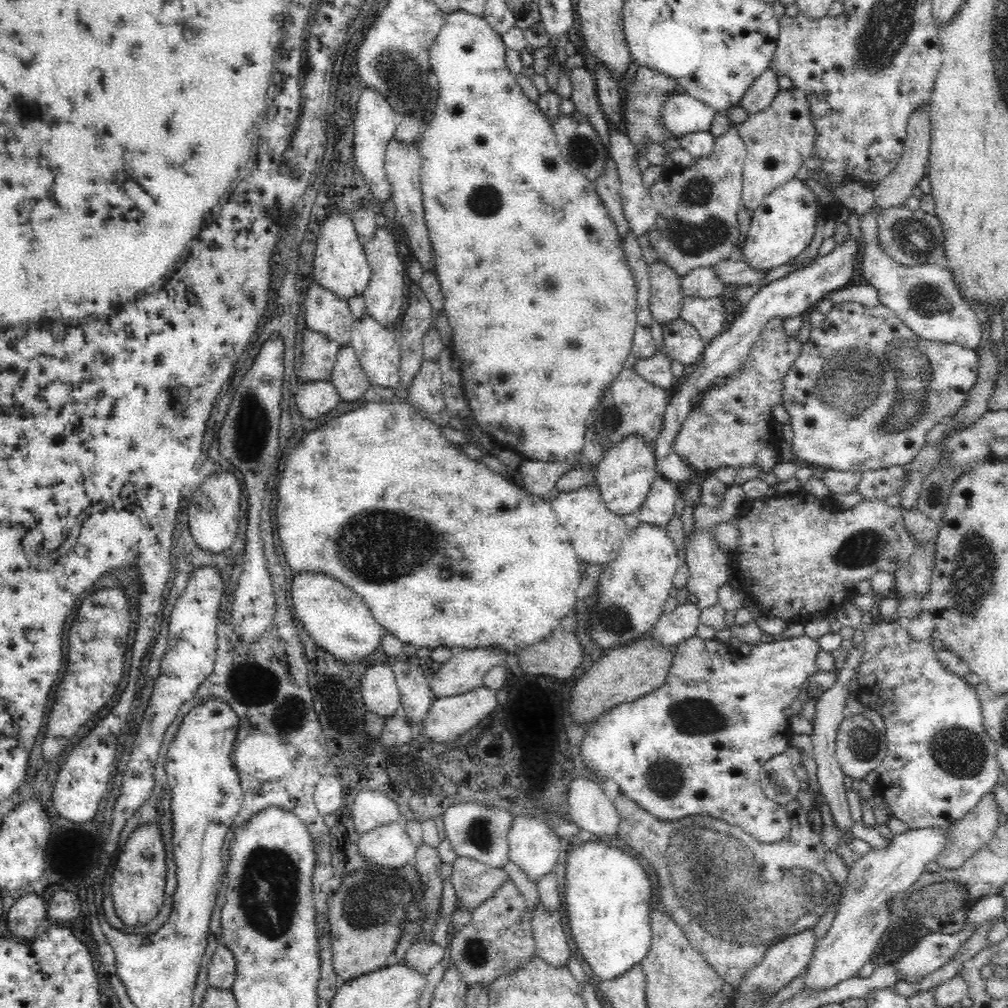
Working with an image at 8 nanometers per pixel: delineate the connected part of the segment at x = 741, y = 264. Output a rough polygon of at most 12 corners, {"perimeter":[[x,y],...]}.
{"perimeter":[[742,256],[713,264],[731,288],[765,284],[771,270],[754,268]]}

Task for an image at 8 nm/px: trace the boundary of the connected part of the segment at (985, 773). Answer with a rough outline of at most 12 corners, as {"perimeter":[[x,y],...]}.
{"perimeter":[[875,618],[856,699],[887,728],[875,791],[910,829],[993,792],[975,686]]}

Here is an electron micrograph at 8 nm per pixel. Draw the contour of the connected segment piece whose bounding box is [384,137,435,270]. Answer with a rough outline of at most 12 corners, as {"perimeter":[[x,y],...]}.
{"perimeter":[[416,142],[384,150],[391,202],[426,270],[435,270]]}

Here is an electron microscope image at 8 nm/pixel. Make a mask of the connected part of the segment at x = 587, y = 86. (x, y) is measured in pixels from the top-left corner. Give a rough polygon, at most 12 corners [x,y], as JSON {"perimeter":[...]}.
{"perimeter":[[573,68],[572,102],[608,149],[610,120],[592,69]]}

